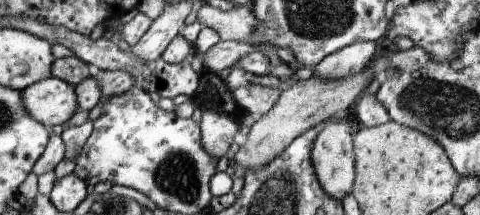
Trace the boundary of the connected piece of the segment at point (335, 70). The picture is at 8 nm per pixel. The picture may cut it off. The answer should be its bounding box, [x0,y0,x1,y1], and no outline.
[313,40,375,80]

